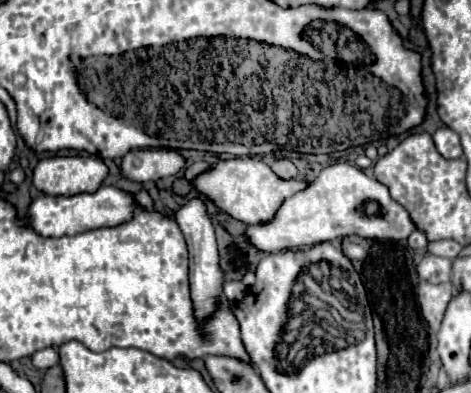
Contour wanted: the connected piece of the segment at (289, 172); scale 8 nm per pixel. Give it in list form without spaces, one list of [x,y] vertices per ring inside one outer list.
[[[288,159],[276,161],[276,163],[272,165],[272,171],[274,171],[278,177],[282,177],[282,179],[294,179],[294,177],[298,177],[298,171],[296,171],[294,163],[288,161]]]

